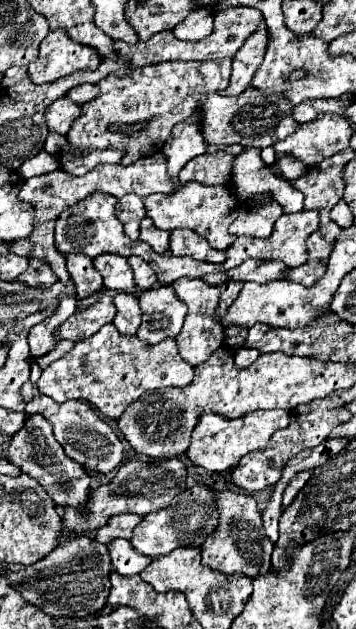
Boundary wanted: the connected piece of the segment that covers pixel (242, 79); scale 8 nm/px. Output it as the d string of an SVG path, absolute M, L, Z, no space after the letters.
M262 26L262 32L258 32L258 36L250 36L250 40L246 40L242 50L238 50L238 54L232 58L230 83L224 95L238 96L250 86L256 68L264 60L266 44L268 44L268 32L266 26Z

